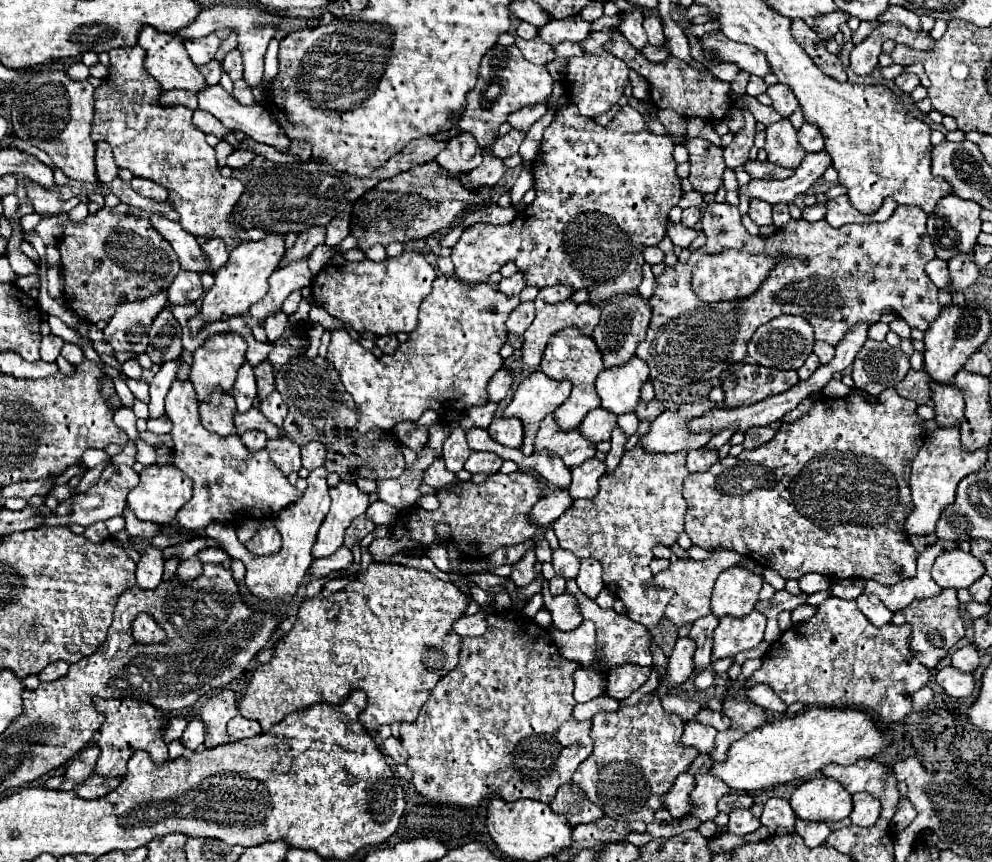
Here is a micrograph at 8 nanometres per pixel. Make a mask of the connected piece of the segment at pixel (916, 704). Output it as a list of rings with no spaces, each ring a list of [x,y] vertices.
[[[923,686],[921,690],[917,690],[915,694],[913,694],[913,708],[915,710],[925,710],[927,708],[927,704],[933,700],[933,690],[929,688],[929,686]]]

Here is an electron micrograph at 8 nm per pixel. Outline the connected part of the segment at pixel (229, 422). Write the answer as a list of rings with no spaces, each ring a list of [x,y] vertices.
[[[217,392],[211,402],[201,404],[201,422],[209,432],[215,432],[219,436],[231,436],[237,434],[233,428],[233,416],[237,412],[235,400],[231,394]]]

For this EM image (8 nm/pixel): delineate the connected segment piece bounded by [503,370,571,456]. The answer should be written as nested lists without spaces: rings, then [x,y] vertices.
[[[541,370],[533,372],[529,378],[525,378],[519,388],[515,390],[513,400],[509,406],[503,410],[503,418],[521,418],[523,428],[525,428],[525,438],[521,452],[525,456],[533,454],[533,440],[539,428],[539,422],[555,412],[569,396],[571,384],[569,380],[551,380],[547,378]]]

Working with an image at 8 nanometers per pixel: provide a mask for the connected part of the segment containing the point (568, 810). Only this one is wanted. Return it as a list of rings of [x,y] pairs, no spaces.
[[[565,784],[559,788],[557,796],[549,804],[553,812],[561,814],[567,818],[569,826],[579,826],[579,824],[589,824],[593,820],[599,820],[605,816],[601,808],[597,808],[591,800],[583,798],[583,790],[579,790],[577,784]]]

